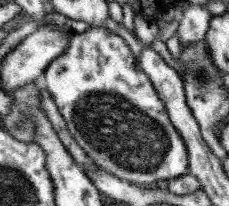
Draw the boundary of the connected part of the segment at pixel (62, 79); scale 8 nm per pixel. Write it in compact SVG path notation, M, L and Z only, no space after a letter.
M88 27L79 34L70 34L65 52L54 58L43 72L44 85L64 118L68 133L97 167L135 184L149 184L159 179L168 181L185 174L187 151L148 76L134 69L135 61L119 35L105 27Z

